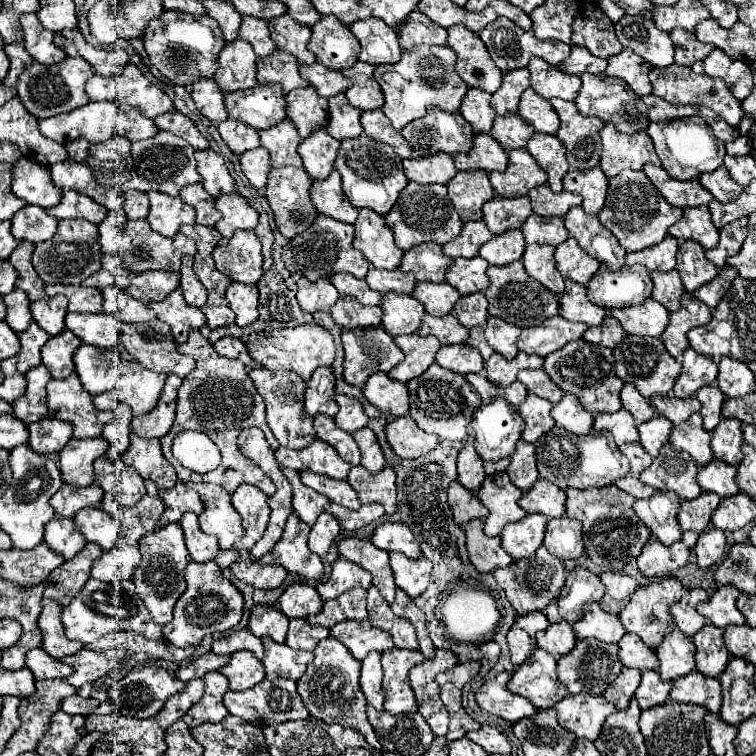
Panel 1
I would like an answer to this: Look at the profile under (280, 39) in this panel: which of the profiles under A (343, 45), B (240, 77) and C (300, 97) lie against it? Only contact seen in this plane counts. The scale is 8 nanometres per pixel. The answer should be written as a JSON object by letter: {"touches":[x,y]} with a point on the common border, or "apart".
{"A":{"touches":[308,47]},"B":"apart","C":"apart"}

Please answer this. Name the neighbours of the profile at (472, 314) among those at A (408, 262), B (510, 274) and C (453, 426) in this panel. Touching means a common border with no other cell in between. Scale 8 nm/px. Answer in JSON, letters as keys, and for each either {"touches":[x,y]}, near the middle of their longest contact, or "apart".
{"A":"apart","B":{"touches":[487,302]},"C":"apart"}

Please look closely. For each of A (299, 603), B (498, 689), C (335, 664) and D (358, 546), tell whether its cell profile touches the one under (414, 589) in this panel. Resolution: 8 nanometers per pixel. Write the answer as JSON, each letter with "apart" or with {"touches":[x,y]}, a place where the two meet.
{"A":"apart","B":"apart","C":"apart","D":{"touches":[392,570]}}

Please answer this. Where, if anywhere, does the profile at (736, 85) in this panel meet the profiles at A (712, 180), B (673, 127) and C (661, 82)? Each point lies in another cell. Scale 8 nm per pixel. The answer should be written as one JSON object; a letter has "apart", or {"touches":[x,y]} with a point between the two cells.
{"A":"apart","B":"apart","C":{"touches":[726,85]}}

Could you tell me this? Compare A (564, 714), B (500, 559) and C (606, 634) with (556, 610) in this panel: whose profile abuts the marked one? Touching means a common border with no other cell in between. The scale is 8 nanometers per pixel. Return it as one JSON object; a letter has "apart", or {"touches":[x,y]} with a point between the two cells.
{"A":"apart","B":"apart","C":{"touches":[582,611]}}

